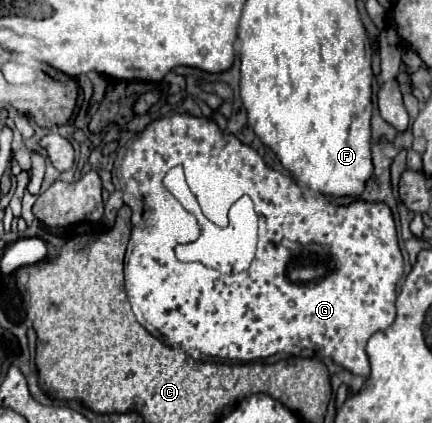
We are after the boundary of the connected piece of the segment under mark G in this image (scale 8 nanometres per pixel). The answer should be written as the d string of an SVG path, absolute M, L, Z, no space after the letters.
M172 115L172 117L156 119L150 125L146 125L136 135L134 143L128 147L126 157L122 161L120 173L122 173L122 181L124 181L124 203L132 209L132 235L130 235L126 257L124 257L126 295L128 295L130 305L142 313L144 321L150 327L154 327L168 341L170 347L198 349L200 353L210 355L210 357L242 363L268 359L268 357L272 357L272 355L276 355L280 351L286 351L290 355L307 355L308 358L316 356L316 358L324 359L324 357L330 357L336 365L342 365L344 369L352 371L354 375L368 377L370 363L368 363L368 355L364 351L366 349L366 341L376 331L386 329L386 327L390 327L394 323L394 319L396 319L396 307L394 307L394 303L396 303L396 283L400 281L400 277L404 273L404 261L402 261L402 253L400 253L400 247L398 247L394 217L392 217L392 211L388 209L386 203L354 201L350 205L332 205L332 203L322 201L322 199L304 199L300 187L294 183L292 177L284 175L284 173L278 173L274 169L268 169L264 159L256 153L256 150L249 145L240 143L234 135L224 135L210 117L194 117L194 115Z

